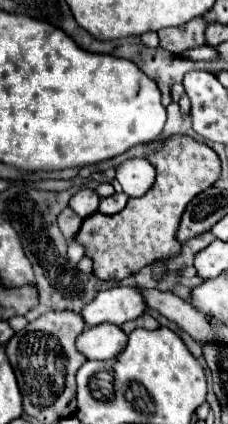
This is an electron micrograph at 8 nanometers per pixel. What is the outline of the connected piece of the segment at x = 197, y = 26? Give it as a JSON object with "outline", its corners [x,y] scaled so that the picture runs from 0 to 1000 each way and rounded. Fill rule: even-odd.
{"outline":[[[855,42],[803,61],[759,61],[759,66],[715,66],[697,71],[697,94],[706,94],[706,113],[750,123],[750,127],[803,127],[838,113],[890,108],[890,71],[899,71],[899,52],[890,42]]]}

